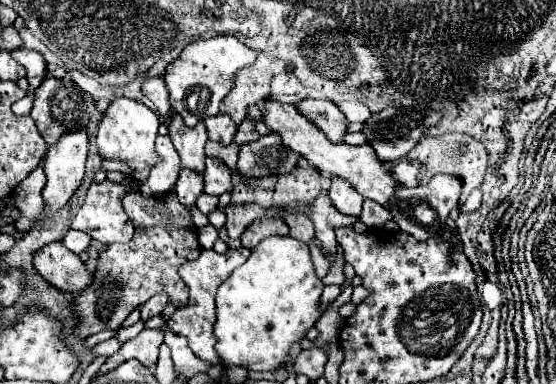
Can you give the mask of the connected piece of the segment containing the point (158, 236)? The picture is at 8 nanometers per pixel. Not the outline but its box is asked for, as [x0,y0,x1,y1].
[70,183,202,339]

